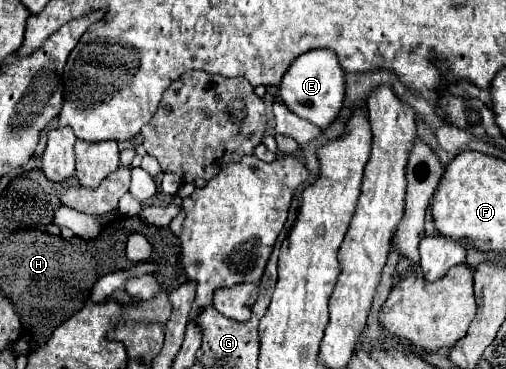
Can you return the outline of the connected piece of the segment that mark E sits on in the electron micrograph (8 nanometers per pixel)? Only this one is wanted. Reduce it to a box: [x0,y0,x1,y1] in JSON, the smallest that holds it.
[279,49,345,129]

